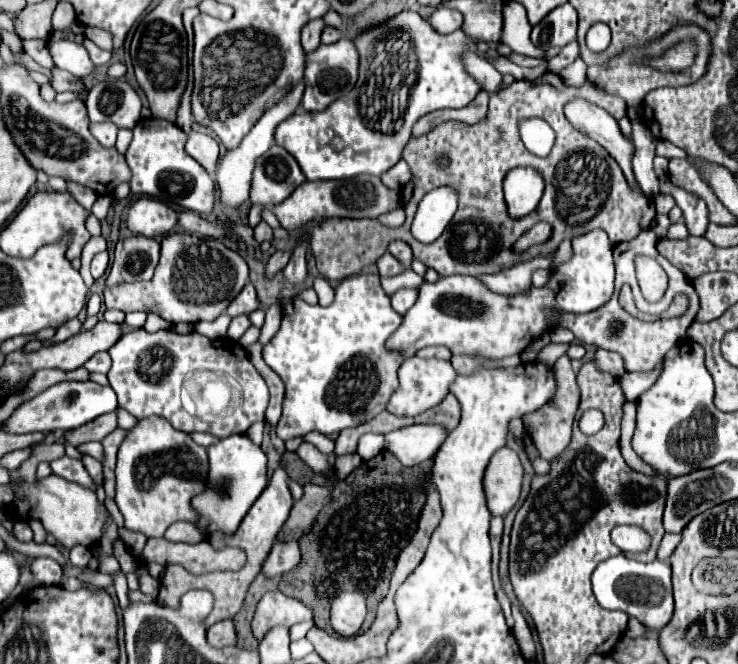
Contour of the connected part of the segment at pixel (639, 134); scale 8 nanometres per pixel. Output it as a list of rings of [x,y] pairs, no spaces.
[[[635,120],[632,122],[632,142],[635,147],[632,167],[636,181],[647,196],[655,197],[659,194],[659,180],[653,167],[657,139],[642,120]]]

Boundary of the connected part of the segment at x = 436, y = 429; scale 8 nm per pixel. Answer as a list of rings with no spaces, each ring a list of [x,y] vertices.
[[[414,424],[388,432],[384,438],[384,448],[394,454],[402,466],[416,466],[432,458],[446,440],[446,430],[436,424]]]

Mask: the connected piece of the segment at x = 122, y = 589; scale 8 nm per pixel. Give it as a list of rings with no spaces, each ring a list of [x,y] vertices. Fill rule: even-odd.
[[[120,571],[119,573],[112,575],[114,581],[114,588],[116,590],[116,595],[119,601],[119,605],[122,609],[125,609],[128,604],[128,585],[126,574]]]

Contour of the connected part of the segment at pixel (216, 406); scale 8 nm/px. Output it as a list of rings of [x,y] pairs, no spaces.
[[[144,328],[124,332],[124,336],[108,350],[112,368],[108,372],[110,386],[118,396],[118,406],[136,418],[164,416],[182,432],[208,432],[218,438],[244,434],[254,422],[264,422],[268,406],[268,386],[248,360],[248,352],[230,338],[210,340],[198,332],[178,334],[174,330],[146,332]]]

